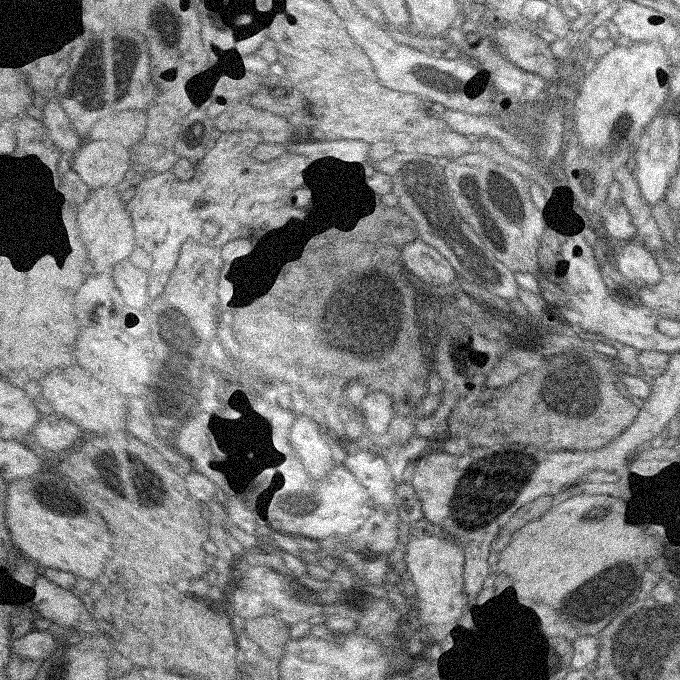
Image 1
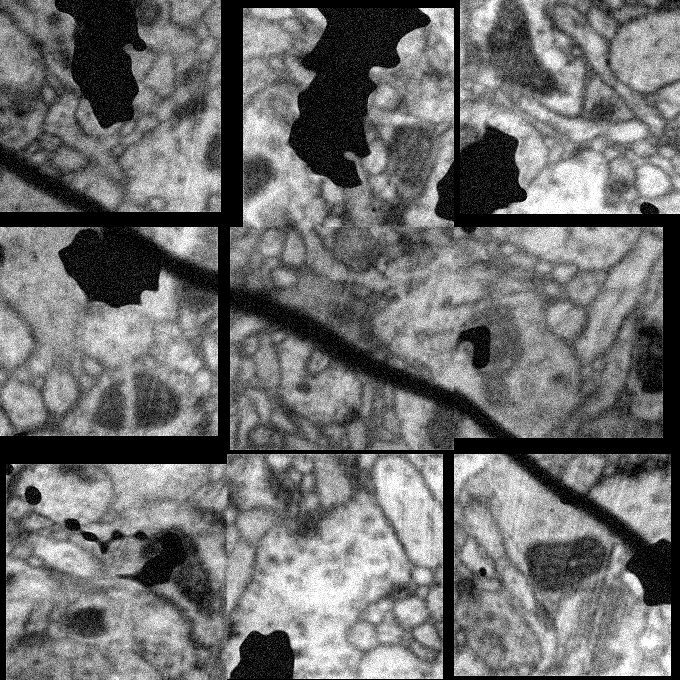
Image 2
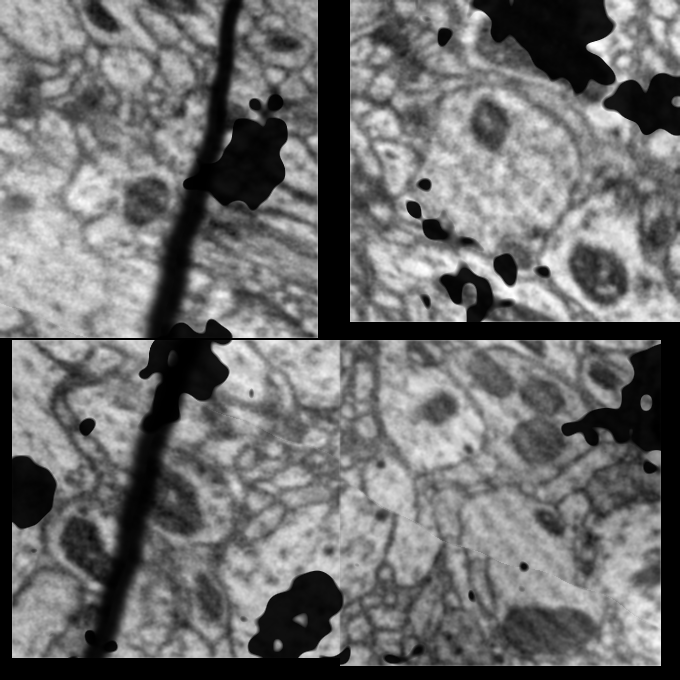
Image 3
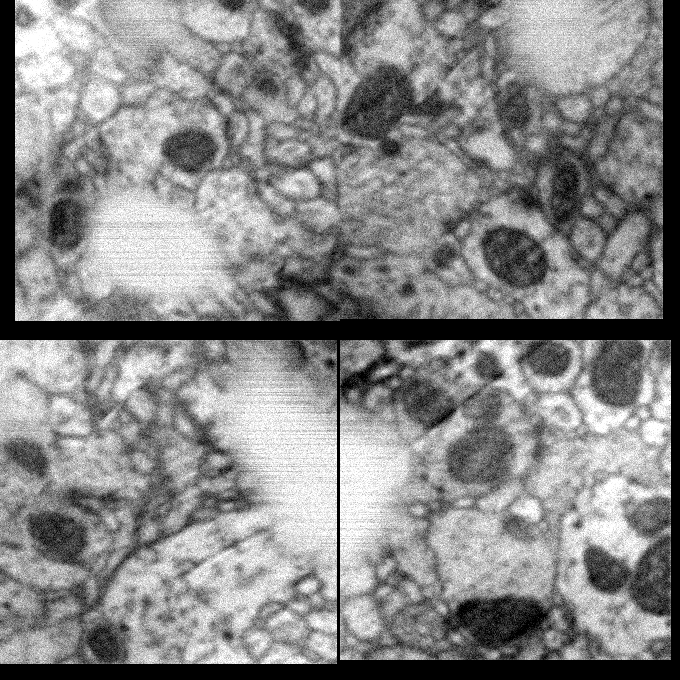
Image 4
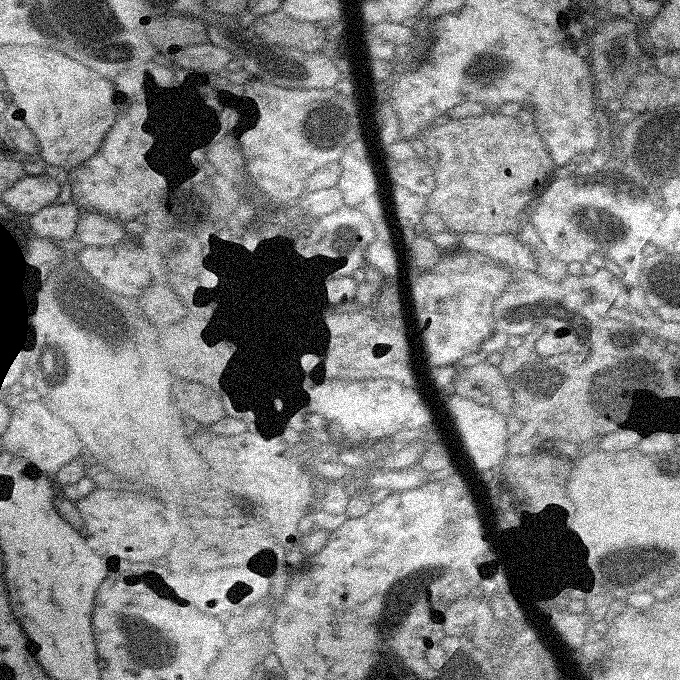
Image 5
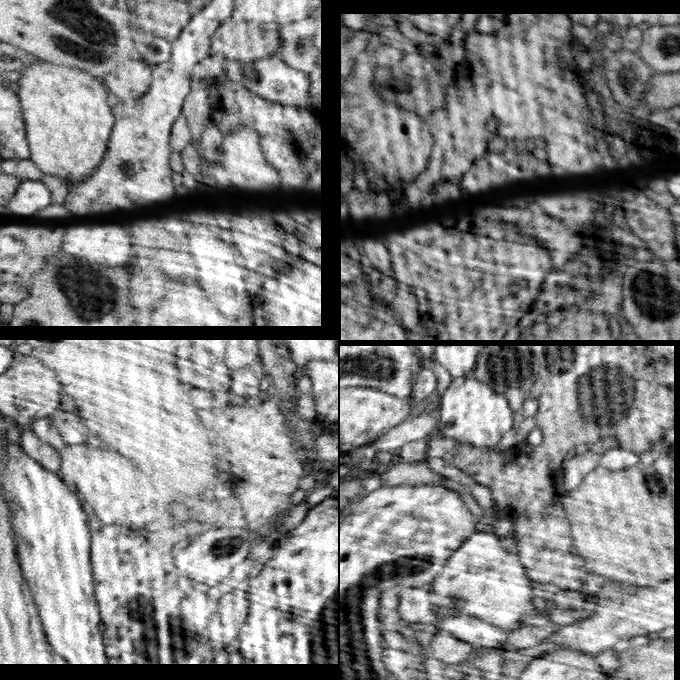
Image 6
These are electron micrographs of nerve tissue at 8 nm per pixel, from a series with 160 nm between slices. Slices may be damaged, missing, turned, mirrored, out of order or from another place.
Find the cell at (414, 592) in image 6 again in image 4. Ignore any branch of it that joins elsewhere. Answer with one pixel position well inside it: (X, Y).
(288, 626)

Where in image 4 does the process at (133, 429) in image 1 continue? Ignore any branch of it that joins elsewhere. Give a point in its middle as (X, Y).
(68, 419)

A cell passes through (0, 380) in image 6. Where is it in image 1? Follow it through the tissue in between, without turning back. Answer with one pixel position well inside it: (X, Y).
(11, 460)

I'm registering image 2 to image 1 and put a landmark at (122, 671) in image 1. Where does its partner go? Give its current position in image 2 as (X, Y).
(82, 590)

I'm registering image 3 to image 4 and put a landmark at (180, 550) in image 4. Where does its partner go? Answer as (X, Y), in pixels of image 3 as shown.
(299, 529)

